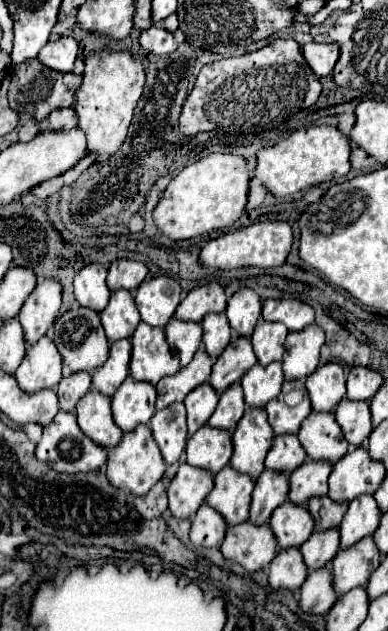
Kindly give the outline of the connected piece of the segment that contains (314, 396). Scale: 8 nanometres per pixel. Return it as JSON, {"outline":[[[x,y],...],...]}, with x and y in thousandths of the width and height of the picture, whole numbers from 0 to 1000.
{"outline":[[[843,574],[791,599],[791,618],[812,653],[858,653],[889,628],[884,577]]]}

